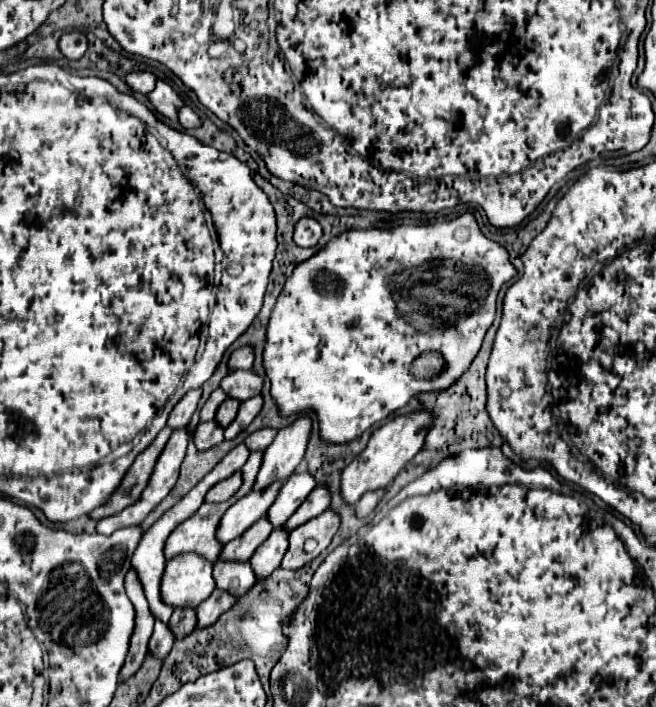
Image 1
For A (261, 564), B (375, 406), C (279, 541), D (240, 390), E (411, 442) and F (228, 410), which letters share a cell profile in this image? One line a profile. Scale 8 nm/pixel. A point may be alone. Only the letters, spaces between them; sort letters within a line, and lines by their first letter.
A C
B
D
E
F

